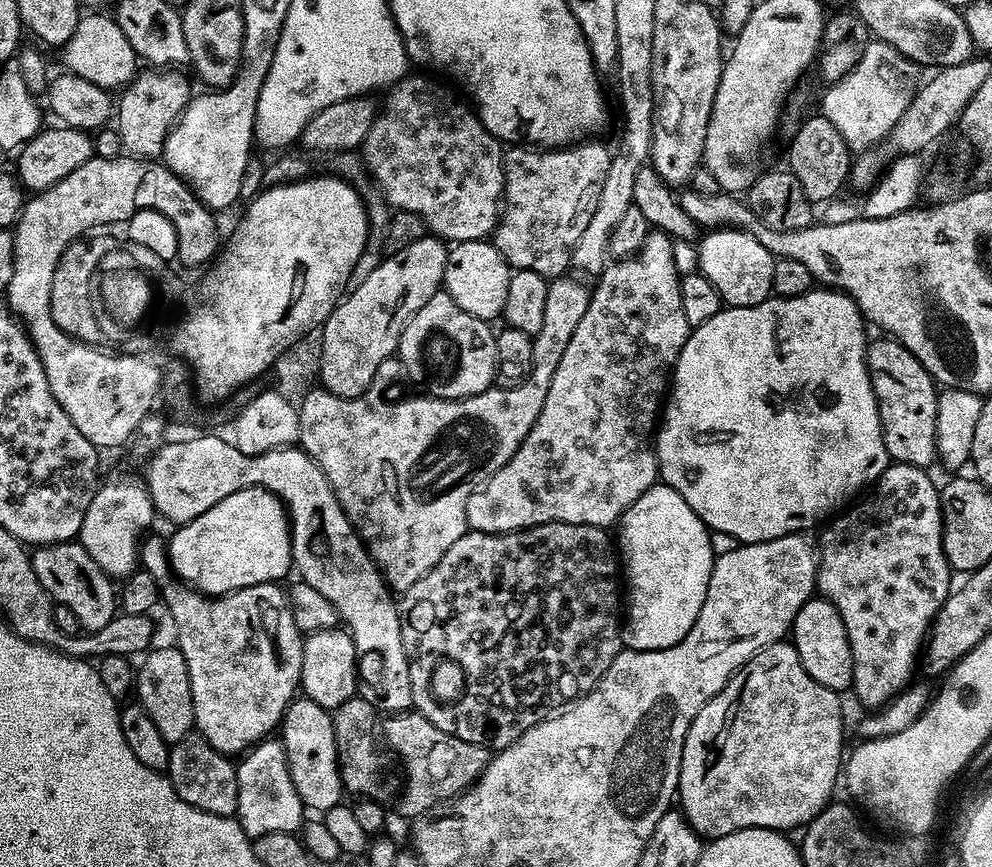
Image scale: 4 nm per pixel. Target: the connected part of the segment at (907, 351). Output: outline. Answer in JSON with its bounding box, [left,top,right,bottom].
[866,339,938,469]

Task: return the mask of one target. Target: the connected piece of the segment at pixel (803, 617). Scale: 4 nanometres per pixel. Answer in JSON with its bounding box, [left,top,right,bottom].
[790,598,852,694]

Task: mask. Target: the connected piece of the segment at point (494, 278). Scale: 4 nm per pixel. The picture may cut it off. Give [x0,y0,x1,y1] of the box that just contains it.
[442,239,510,322]

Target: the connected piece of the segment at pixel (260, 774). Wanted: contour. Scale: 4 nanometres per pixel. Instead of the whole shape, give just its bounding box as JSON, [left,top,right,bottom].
[235,750,306,838]

